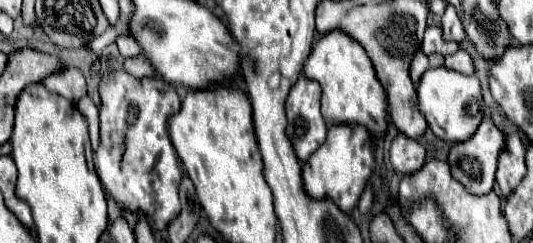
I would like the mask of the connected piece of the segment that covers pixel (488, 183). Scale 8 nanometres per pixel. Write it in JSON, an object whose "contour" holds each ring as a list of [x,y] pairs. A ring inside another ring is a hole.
{"contour":[[[484,117],[478,131],[462,143],[454,143],[448,155],[448,163],[452,169],[452,175],[456,181],[460,181],[470,193],[474,195],[482,195],[488,193],[494,187],[494,173],[496,173],[496,165],[498,165],[498,155],[500,151],[506,147],[506,135],[502,129],[498,129],[494,125],[494,121],[490,117]]]}

